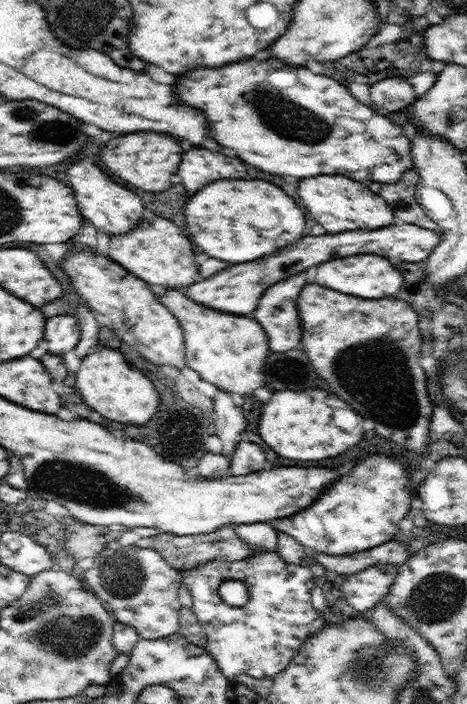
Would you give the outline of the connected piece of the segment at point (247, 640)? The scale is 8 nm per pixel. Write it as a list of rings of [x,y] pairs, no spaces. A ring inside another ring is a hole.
[[[274,551],[232,562],[216,559],[182,573],[183,584],[191,592],[192,612],[207,634],[204,647],[230,680],[238,674],[274,677],[292,662],[307,638],[326,625],[321,612],[312,606],[315,577],[310,568],[288,564]],[[228,580],[246,584],[248,602],[244,606],[230,606],[222,600],[218,589]]]

